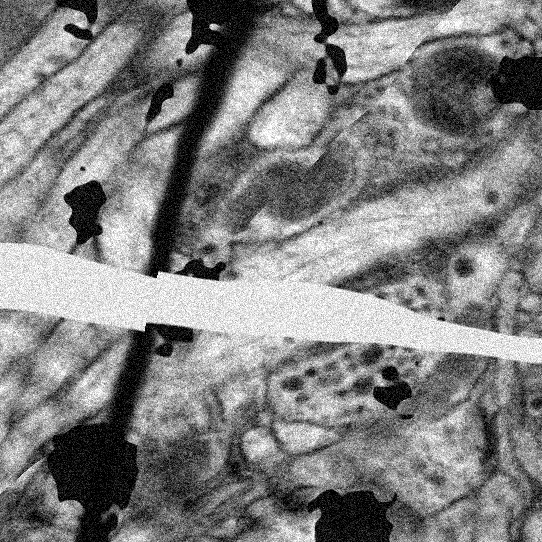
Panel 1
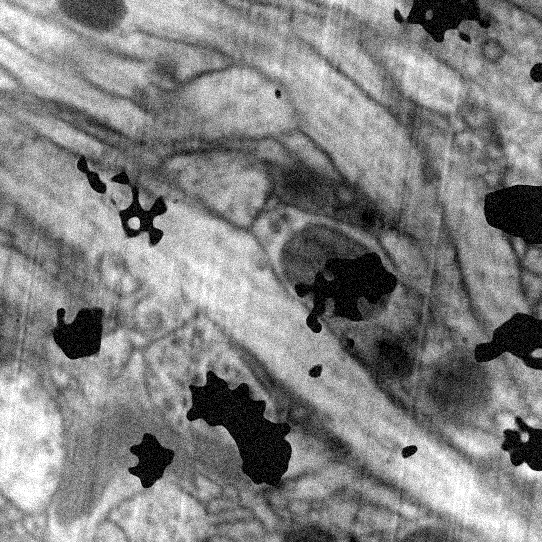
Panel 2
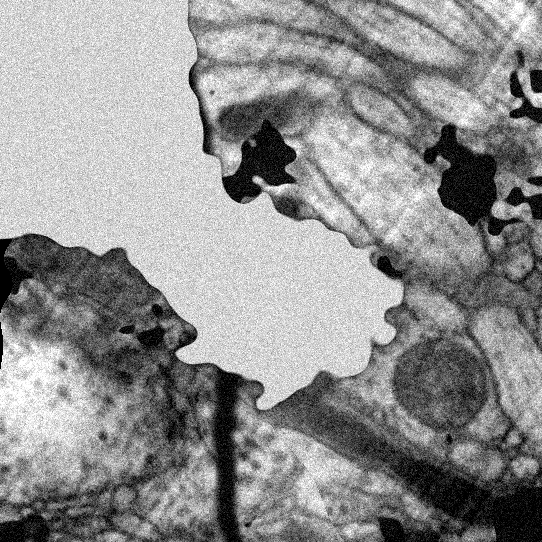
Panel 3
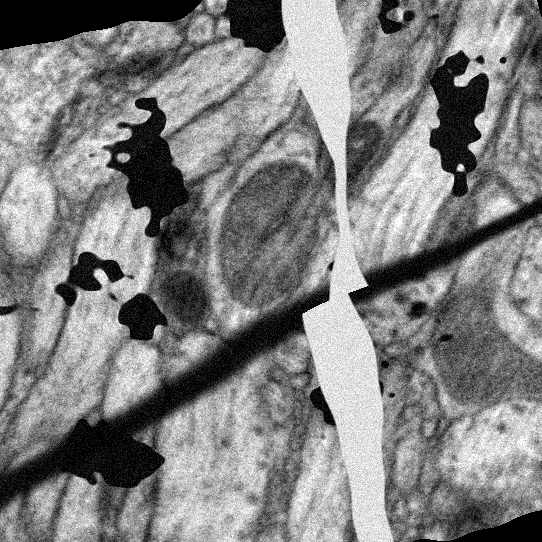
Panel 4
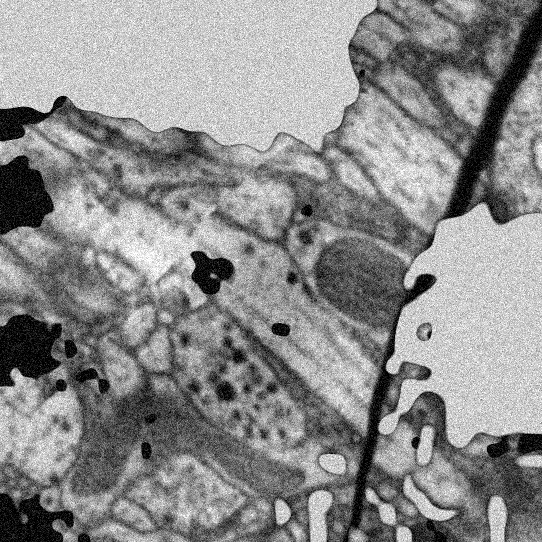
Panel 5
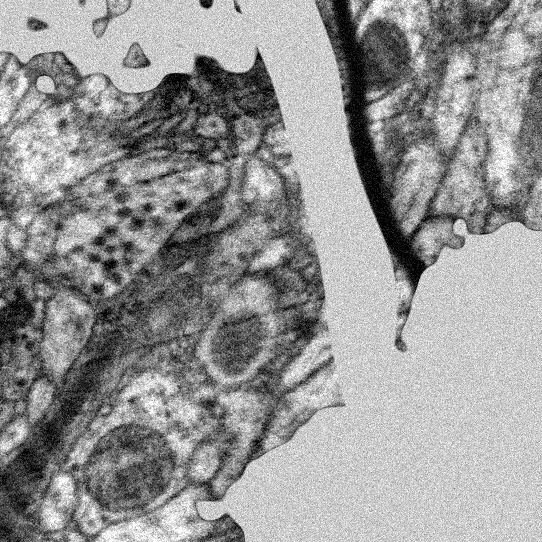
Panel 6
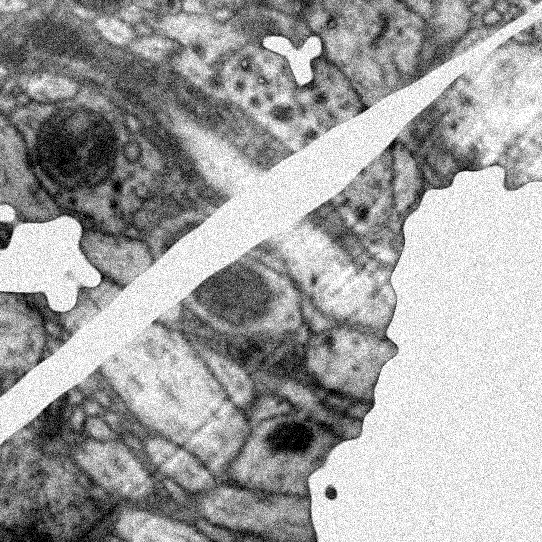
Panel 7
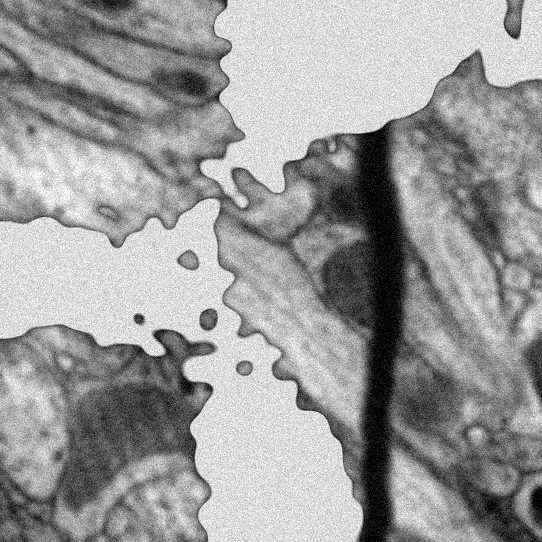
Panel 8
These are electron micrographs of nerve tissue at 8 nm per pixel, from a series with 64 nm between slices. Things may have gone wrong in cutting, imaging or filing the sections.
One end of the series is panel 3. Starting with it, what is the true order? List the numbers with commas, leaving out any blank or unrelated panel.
3, 6, 7, 1, 5, 2, 8, 4

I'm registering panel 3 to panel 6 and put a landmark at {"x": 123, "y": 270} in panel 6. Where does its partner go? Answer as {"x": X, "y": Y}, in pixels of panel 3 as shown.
{"x": 256, "y": 431}

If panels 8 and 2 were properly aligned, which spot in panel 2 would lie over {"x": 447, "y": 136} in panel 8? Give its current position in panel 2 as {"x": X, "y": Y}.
{"x": 479, "y": 121}

